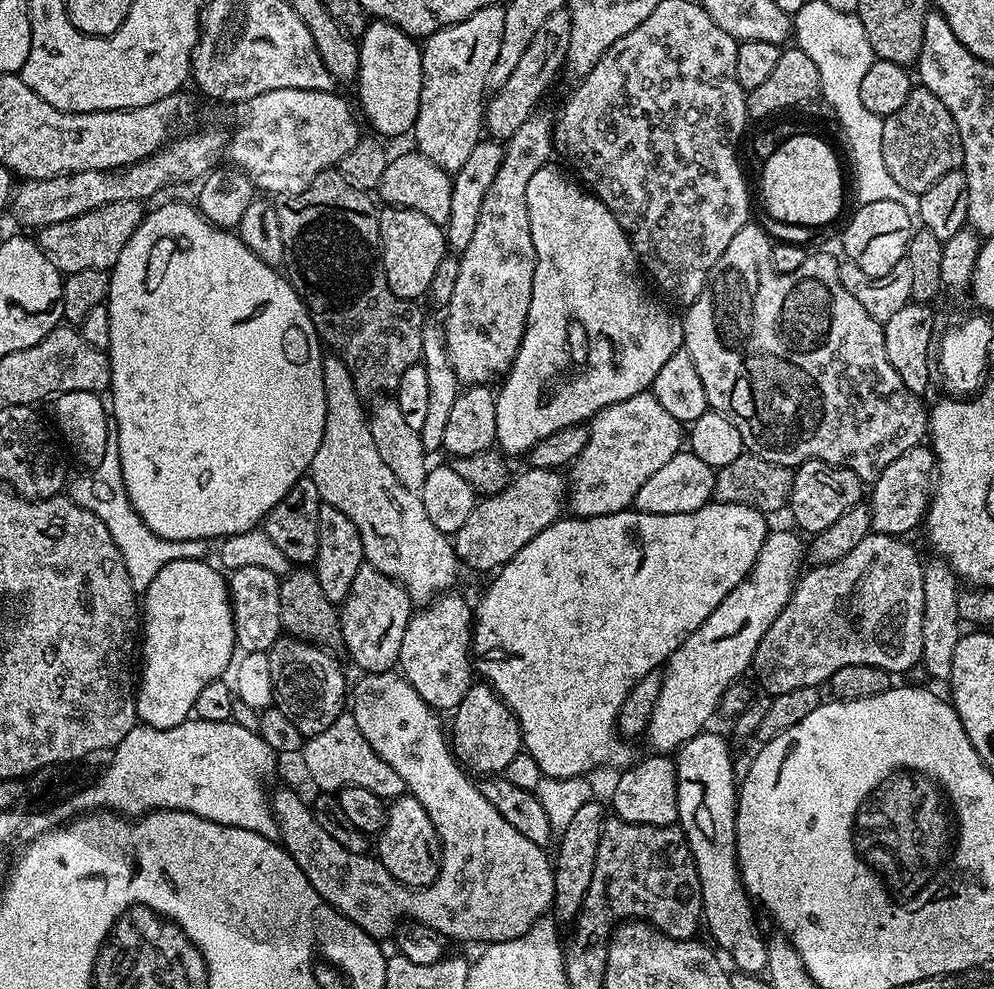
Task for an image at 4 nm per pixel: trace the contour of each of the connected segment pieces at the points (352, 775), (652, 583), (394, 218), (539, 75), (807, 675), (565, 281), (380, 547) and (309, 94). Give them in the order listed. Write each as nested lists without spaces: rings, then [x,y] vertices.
[[[350,712],[341,713],[321,734],[309,737],[302,749],[303,756],[304,766],[319,791],[332,794],[354,785],[370,790],[385,800],[396,799],[405,793],[402,778],[366,742]]]
[[[709,502],[705,508],[699,508],[690,514],[646,514],[635,510],[625,510],[606,514],[605,516],[582,516],[579,518],[561,518],[554,521],[542,534],[530,538],[510,562],[495,573],[492,585],[484,592],[484,597],[474,608],[474,623],[472,626],[472,650],[475,656],[474,668],[480,672],[485,681],[506,702],[508,709],[518,718],[520,723],[520,739],[522,748],[530,758],[538,764],[538,770],[543,777],[574,778],[575,776],[587,777],[588,772],[596,768],[616,768],[623,770],[633,763],[632,748],[625,737],[618,731],[617,717],[620,715],[620,701],[626,698],[629,687],[636,683],[639,677],[657,671],[667,660],[670,654],[678,648],[698,628],[742,582],[754,566],[758,554],[768,536],[770,525],[767,524],[765,513],[750,506],[741,504],[721,504]]]
[[[391,206],[380,212],[380,262],[384,266],[386,282],[398,298],[416,302],[427,297],[438,262],[442,262],[445,255],[443,227],[430,222],[426,214],[418,214],[413,208]]]
[[[563,7],[554,10],[554,14],[550,14],[550,18],[542,22],[542,26],[538,26],[538,34],[534,34],[526,54],[522,54],[518,66],[514,66],[514,74],[510,74],[510,78],[506,78],[506,82],[495,89],[493,96],[496,97],[493,100],[491,97],[487,101],[484,110],[484,128],[491,139],[508,141],[517,132],[518,126],[522,126],[522,122],[526,122],[526,118],[530,118],[532,113],[537,111],[539,104],[536,103],[543,98],[544,91],[555,82],[560,68],[562,72],[569,50],[570,14],[567,7]]]
[[[872,532],[866,538],[862,538],[862,542],[858,542],[858,546],[854,546],[854,550],[850,550],[850,554],[846,554],[846,558],[835,560],[833,564],[817,564],[809,567],[809,572],[806,573],[807,571],[805,571],[797,579],[796,586],[792,590],[792,596],[786,602],[782,614],[778,614],[778,618],[774,618],[774,622],[770,625],[770,630],[766,630],[766,634],[762,634],[762,642],[758,642],[758,650],[752,659],[751,671],[756,672],[756,680],[764,687],[761,689],[767,695],[774,697],[778,694],[786,694],[786,690],[827,685],[829,678],[837,670],[842,670],[842,666],[865,664],[866,666],[878,666],[884,668],[887,672],[899,674],[899,672],[908,672],[915,664],[919,665],[921,663],[923,654],[924,564],[922,559],[920,560],[919,554],[906,541],[908,540],[900,536],[887,536],[884,533]]]
[[[552,167],[539,168],[531,176],[530,182],[526,182],[526,210],[530,213],[530,238],[534,238],[534,254],[536,255],[534,290],[530,298],[530,314],[526,322],[522,346],[514,358],[512,369],[508,371],[508,375],[504,377],[496,392],[496,409],[498,410],[496,444],[499,451],[509,457],[523,457],[534,445],[541,444],[546,438],[558,434],[558,430],[565,430],[566,427],[574,427],[576,424],[584,424],[591,421],[592,417],[598,415],[606,406],[614,406],[616,402],[634,398],[634,394],[649,391],[654,378],[658,378],[658,370],[662,370],[662,366],[666,366],[666,362],[673,354],[681,351],[684,342],[683,323],[677,317],[675,320],[644,289],[644,284],[640,281],[640,276],[642,277],[640,262],[636,258],[635,250],[632,249],[632,243],[628,241],[627,234],[617,222],[616,215],[597,196],[592,195],[587,187],[577,183],[563,167],[560,167],[561,169]]]
[[[325,355],[322,382],[326,390],[326,426],[310,469],[320,499],[334,510],[342,510],[358,526],[367,563],[403,584],[413,605],[427,605],[447,593],[456,580],[458,561],[453,541],[426,518],[426,506],[422,506],[419,495],[402,486],[390,466],[382,462],[382,454],[374,446],[374,434],[370,434],[365,401],[339,356]]]
[[[291,88],[290,90],[270,90],[266,94],[258,94],[249,100],[240,101],[234,108],[237,118],[240,119],[240,125],[237,126],[236,133],[234,131],[231,133],[226,149],[227,159],[235,167],[239,168],[241,172],[247,174],[261,193],[272,194],[268,192],[277,192],[275,195],[280,198],[302,194],[302,190],[306,190],[306,186],[310,186],[310,182],[314,182],[314,178],[318,178],[318,174],[322,174],[329,171],[333,166],[339,165],[341,158],[350,150],[354,150],[356,143],[362,139],[362,132],[360,132],[359,126],[356,125],[356,120],[352,117],[352,112],[348,109],[347,102],[342,97],[336,95],[335,91],[319,92],[318,90],[298,90],[297,88]]]

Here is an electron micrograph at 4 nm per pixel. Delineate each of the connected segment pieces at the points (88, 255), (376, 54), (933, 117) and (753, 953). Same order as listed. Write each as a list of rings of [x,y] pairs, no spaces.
[[[141,201],[110,202],[86,214],[78,214],[78,218],[70,218],[66,222],[54,222],[54,226],[39,229],[38,243],[61,274],[78,270],[108,272],[118,262],[118,254],[122,254],[122,246],[130,242],[134,230],[138,230],[145,215],[146,208]]]
[[[373,19],[359,37],[360,108],[372,128],[381,137],[411,133],[418,118],[418,102],[422,94],[421,45],[398,26]]]
[[[913,87],[911,94],[902,102],[894,114],[883,117],[882,126],[882,162],[886,162],[886,170],[902,190],[910,190],[917,194],[930,190],[942,174],[961,171],[964,167],[964,151],[962,138],[958,134],[958,126],[942,106],[942,102],[929,88]]]
[[[705,730],[690,738],[674,759],[678,782],[678,826],[688,839],[698,870],[706,932],[708,928],[709,934],[716,939],[715,947],[729,961],[732,959],[739,971],[763,973],[768,967],[768,946],[765,937],[760,937],[760,928],[756,925],[754,901],[740,881],[736,857],[738,772],[736,776],[735,766],[728,764],[732,760],[728,746],[712,730]]]

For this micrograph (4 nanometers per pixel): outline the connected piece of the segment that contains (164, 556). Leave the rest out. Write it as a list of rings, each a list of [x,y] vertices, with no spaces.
[[[119,482],[113,484],[76,484],[70,488],[72,501],[82,510],[90,510],[94,518],[98,518],[106,530],[110,530],[110,538],[114,538],[114,546],[122,554],[122,562],[126,562],[126,570],[130,574],[130,582],[137,594],[142,594],[154,582],[154,574],[166,566],[166,562],[175,560],[203,560],[206,548],[203,540],[167,540],[150,530],[146,522],[134,510],[130,498],[126,494],[126,486]]]

